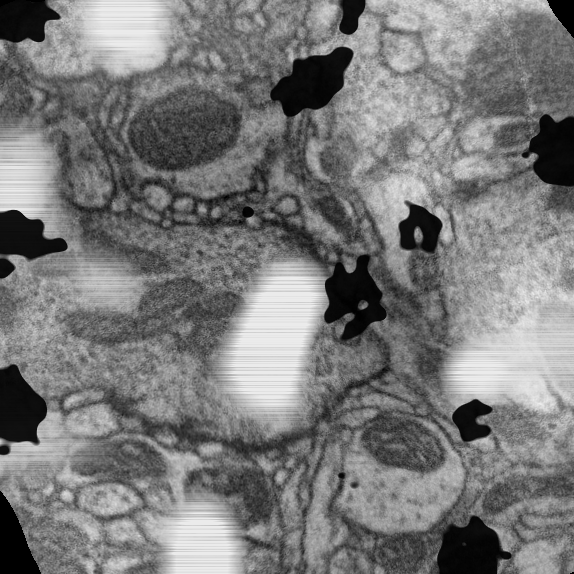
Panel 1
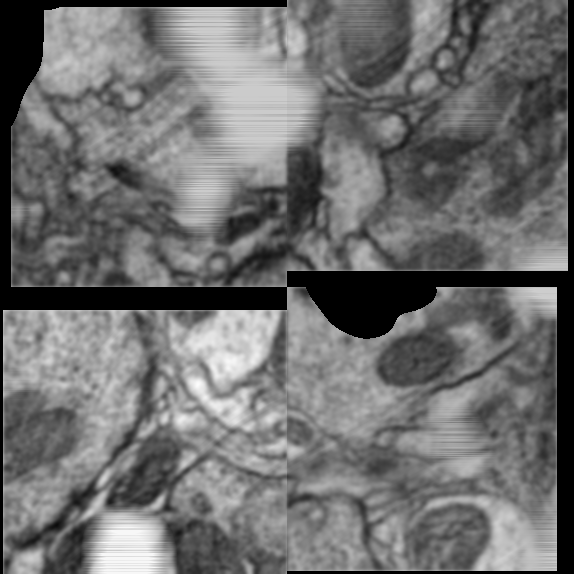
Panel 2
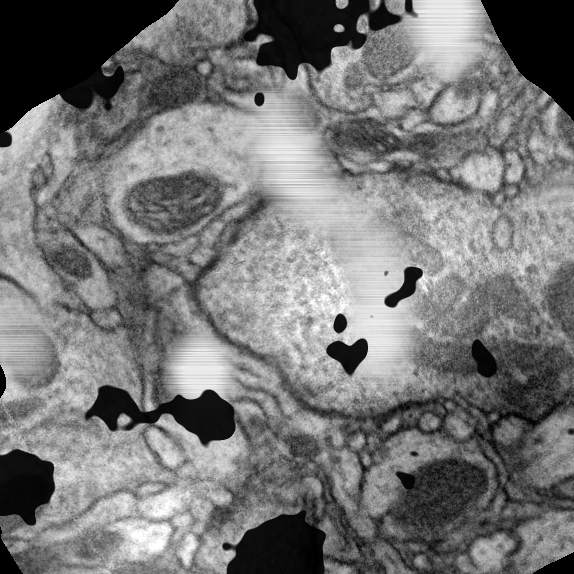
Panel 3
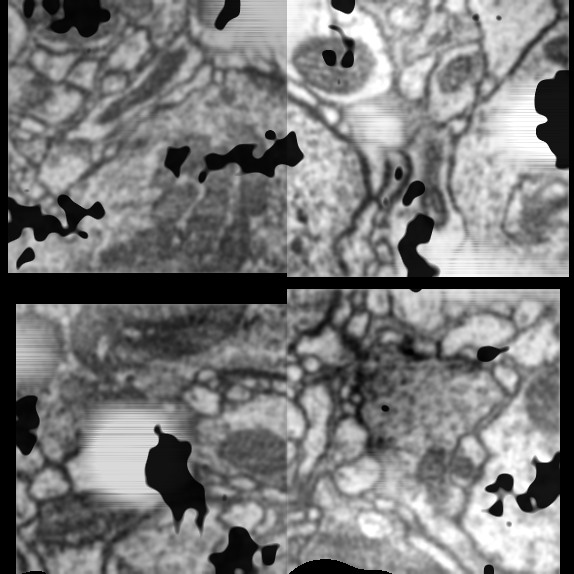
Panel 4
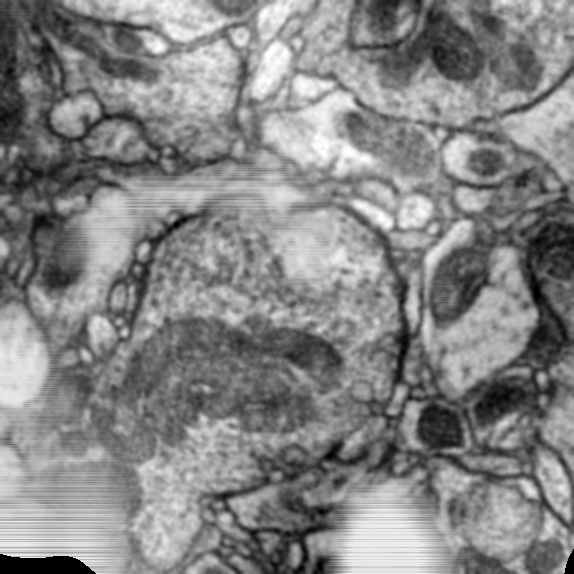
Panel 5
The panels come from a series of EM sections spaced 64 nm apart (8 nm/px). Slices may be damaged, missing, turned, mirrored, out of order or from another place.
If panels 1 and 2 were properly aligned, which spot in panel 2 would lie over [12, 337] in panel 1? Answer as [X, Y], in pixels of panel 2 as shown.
[489, 258]

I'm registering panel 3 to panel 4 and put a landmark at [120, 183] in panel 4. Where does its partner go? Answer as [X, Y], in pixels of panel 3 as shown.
[451, 213]

